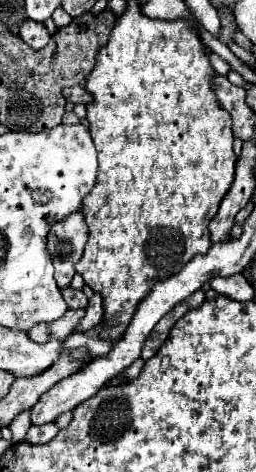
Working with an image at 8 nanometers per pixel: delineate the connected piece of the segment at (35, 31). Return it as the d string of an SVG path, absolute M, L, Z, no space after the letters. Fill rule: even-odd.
M26 19L20 27L20 37L32 47L32 49L42 49L50 41L50 33L44 27L44 23Z

